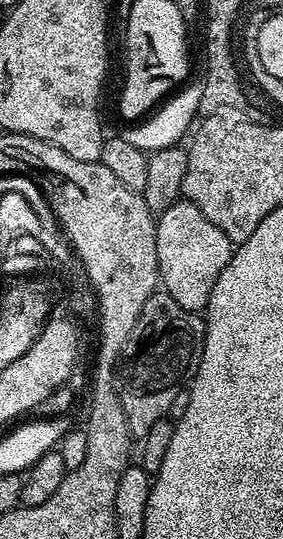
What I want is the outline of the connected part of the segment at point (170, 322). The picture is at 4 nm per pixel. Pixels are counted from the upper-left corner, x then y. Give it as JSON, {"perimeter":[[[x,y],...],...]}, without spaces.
{"perimeter":[[[163,292],[150,295],[146,304],[142,304],[138,324],[134,324],[130,336],[123,339],[120,363],[115,363],[114,366],[116,395],[122,404],[122,412],[126,412],[126,424],[133,439],[140,440],[146,437],[159,424],[160,417],[177,405],[175,396],[186,389],[198,372],[198,364],[204,351],[205,325],[205,319],[197,311],[182,308],[182,304],[178,304],[170,295]]]}

